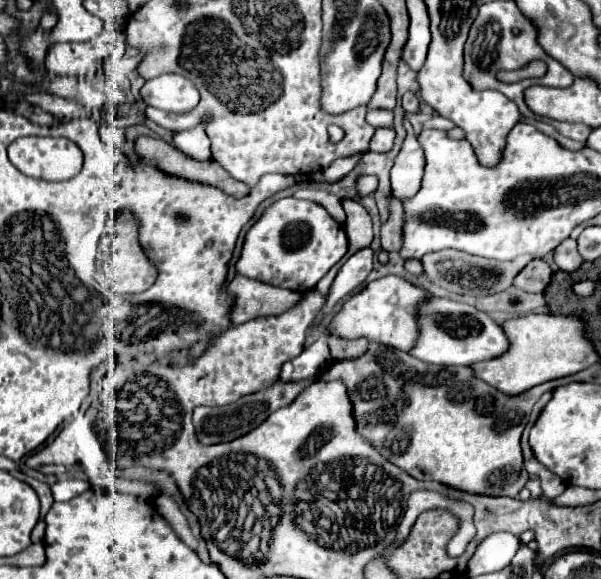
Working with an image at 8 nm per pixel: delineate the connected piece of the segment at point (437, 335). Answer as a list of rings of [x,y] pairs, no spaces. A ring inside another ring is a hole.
[[[433,297],[425,301],[419,309],[419,339],[409,351],[413,357],[435,363],[435,365],[473,365],[477,361],[487,361],[499,357],[509,349],[509,339],[499,323],[495,323],[487,313],[449,299]]]

